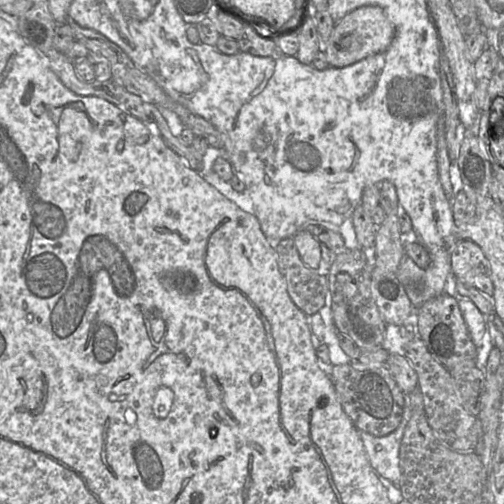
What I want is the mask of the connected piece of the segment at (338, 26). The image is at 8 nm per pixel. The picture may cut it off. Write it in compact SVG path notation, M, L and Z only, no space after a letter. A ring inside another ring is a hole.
M362 6L349 12L335 23L324 52L329 66L342 68L368 56L386 51L392 43L394 35L394 26L380 6Z

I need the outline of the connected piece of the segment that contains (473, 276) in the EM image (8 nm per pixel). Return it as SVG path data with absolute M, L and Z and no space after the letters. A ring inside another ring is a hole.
M471 240L459 241L450 253L450 263L457 281L493 297L490 264L479 245Z

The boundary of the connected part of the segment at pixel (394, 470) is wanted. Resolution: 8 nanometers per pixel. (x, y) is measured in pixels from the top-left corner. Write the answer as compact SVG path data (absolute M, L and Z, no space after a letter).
M401 420L396 430L383 437L359 431L371 467L378 476L384 477L394 485L398 485L401 475L399 451L408 422L409 420Z

